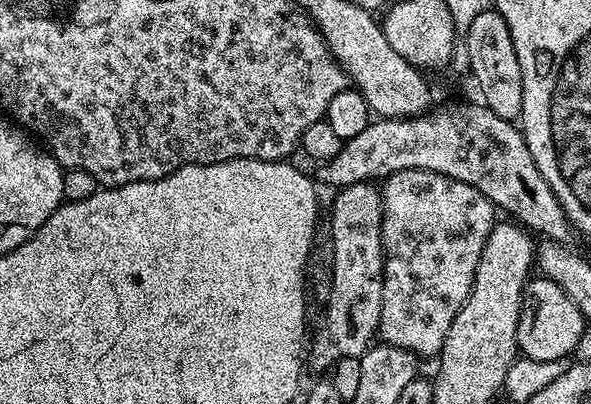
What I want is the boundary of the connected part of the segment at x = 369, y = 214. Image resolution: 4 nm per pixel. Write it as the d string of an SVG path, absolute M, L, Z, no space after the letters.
M374 182L358 183L348 187L338 188L335 200L331 203L331 275L336 279L335 287L329 291L327 309L323 321L309 347L309 363L315 369L325 369L337 362L339 359L358 359L368 350L374 338L378 334L381 317L381 293L383 292L383 192Z

